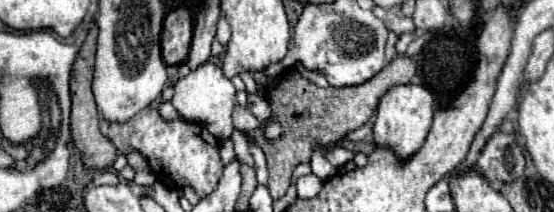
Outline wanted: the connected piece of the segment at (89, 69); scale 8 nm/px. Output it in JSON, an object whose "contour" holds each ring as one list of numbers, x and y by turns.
{"contour":[[93,24,87,32,87,38,77,54,75,66,73,66,73,74,71,74,71,96,73,96,73,108,71,108,71,136,75,146,81,150,81,158,83,164,89,168,105,168,107,164,113,164,113,160,117,158,117,148,115,144,101,134,99,130,99,114,97,114,97,104,95,104,95,96,91,90,91,82,93,82,93,64,95,64,95,50,97,50,97,24]]}

